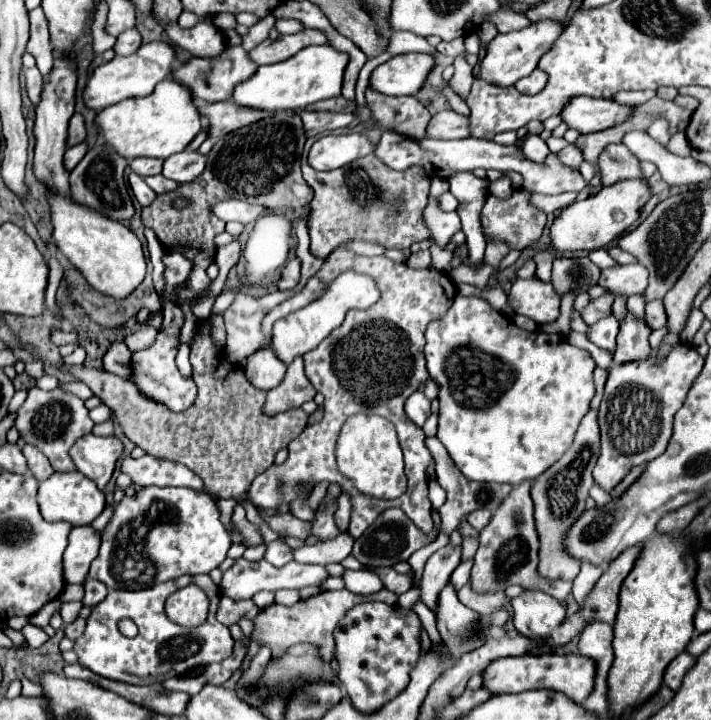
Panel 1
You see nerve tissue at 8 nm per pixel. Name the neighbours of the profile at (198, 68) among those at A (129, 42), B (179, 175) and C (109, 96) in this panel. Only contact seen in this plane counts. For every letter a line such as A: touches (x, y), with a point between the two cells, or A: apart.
A: apart
B: apart
C: touches (171, 69)

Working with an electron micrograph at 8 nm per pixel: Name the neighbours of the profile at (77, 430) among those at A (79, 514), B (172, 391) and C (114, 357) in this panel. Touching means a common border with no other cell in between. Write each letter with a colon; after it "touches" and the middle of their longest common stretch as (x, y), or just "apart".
A: touches (65, 471)
B: apart
C: apart

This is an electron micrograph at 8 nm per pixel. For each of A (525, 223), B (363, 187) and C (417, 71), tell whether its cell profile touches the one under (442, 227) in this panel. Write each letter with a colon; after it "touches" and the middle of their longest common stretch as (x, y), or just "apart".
A: apart
B: touches (428, 227)
C: apart

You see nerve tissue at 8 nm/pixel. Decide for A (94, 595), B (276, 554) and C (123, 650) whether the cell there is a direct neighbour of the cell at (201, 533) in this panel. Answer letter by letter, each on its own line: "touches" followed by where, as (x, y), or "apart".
A: touches (100, 581)
B: apart
C: touches (159, 583)

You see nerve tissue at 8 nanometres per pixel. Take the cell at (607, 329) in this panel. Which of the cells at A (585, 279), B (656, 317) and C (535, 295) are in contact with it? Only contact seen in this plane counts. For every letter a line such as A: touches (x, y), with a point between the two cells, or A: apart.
A: apart
B: apart
C: apart

